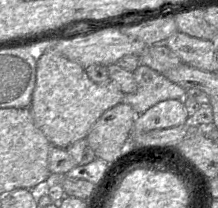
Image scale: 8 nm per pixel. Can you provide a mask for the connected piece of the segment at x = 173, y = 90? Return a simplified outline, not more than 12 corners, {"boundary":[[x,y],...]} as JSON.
{"boundary":[[140,64],[135,93],[121,103],[142,114],[155,104],[184,101],[186,89]]}

